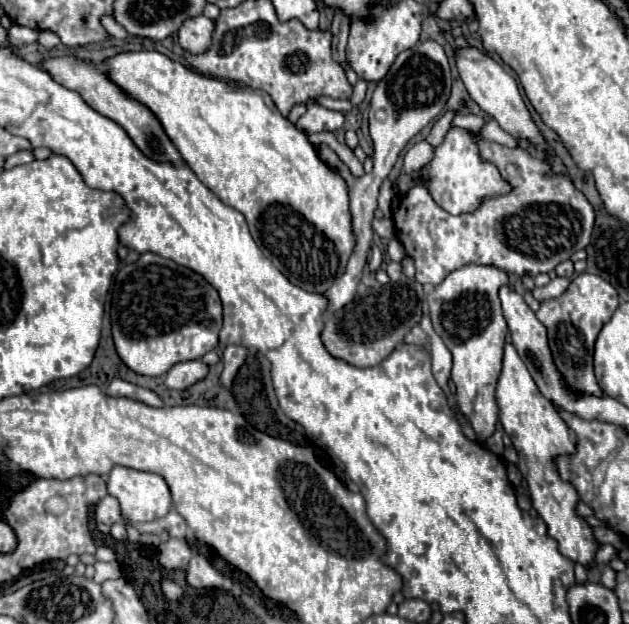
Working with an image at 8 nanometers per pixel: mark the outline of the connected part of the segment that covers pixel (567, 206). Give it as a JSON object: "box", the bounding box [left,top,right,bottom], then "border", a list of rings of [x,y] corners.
{"box":[395,134,595,286],"border":[[[475,134],[481,150],[481,158],[487,162],[493,162],[501,176],[513,186],[513,192],[501,198],[491,198],[481,202],[479,210],[473,214],[459,214],[451,216],[443,208],[435,204],[431,194],[427,192],[425,186],[415,186],[411,188],[395,208],[395,228],[397,228],[397,238],[403,242],[407,256],[413,258],[417,274],[415,280],[423,286],[437,286],[443,282],[443,278],[467,264],[485,264],[485,266],[495,266],[503,272],[515,274],[515,276],[537,276],[541,272],[551,272],[559,262],[569,260],[573,252],[583,250],[589,244],[593,222],[595,222],[595,212],[593,206],[587,202],[587,198],[573,186],[571,178],[561,176],[561,174],[551,174],[551,168],[545,160],[533,158],[527,150],[523,148],[507,148],[495,142],[485,140],[481,134]]]}

